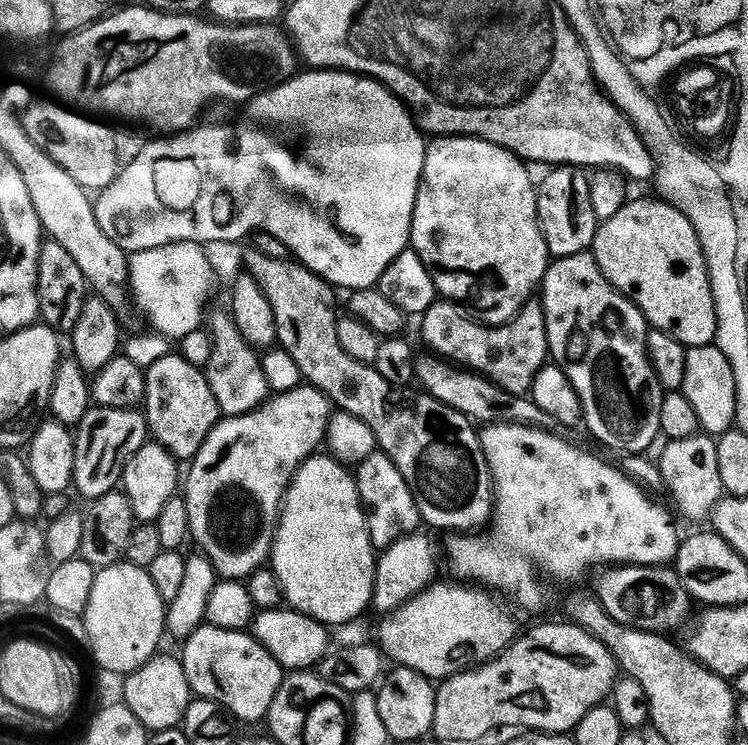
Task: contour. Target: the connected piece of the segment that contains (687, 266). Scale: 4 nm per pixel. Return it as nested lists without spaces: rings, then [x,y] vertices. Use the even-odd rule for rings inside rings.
[[[629,199],[614,218],[603,221],[597,227],[590,251],[604,277],[639,306],[640,313],[655,331],[670,334],[670,338],[682,342],[687,349],[701,348],[715,341],[718,319],[716,300],[712,297],[712,277],[708,275],[708,260],[704,257],[705,248],[700,244],[701,233],[697,225],[673,204],[655,199]]]

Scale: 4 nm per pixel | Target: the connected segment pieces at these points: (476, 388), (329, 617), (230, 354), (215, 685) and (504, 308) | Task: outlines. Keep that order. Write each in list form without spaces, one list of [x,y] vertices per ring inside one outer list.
[[[421,355],[416,362],[417,377],[419,383],[424,383],[423,391],[427,395],[458,410],[462,415],[467,416],[469,421],[480,426],[521,424],[527,428],[535,427],[534,414],[536,415],[537,407],[533,400],[510,394],[499,388],[497,384],[493,384],[491,380],[486,380],[483,376],[469,372],[443,358],[427,355]]]
[[[317,454],[301,466],[296,472],[296,477],[292,479],[292,485],[284,497],[282,511],[280,513],[280,523],[276,529],[276,538],[272,542],[272,554],[270,557],[270,567],[280,580],[280,588],[284,592],[284,600],[295,611],[313,616],[314,619],[320,621],[325,626],[333,626],[332,624],[348,624],[351,620],[356,620],[364,611],[369,611],[372,603],[372,591],[376,585],[376,566],[378,563],[377,549],[372,547],[372,539],[368,533],[368,517],[365,509],[360,502],[360,490],[356,485],[356,477],[345,465],[331,455]]]
[[[231,311],[211,312],[206,316],[206,331],[212,337],[212,353],[206,369],[210,390],[214,390],[214,398],[225,417],[244,416],[269,399],[264,366],[257,349],[242,338],[242,330],[238,330]]]
[[[201,626],[183,641],[182,659],[188,685],[201,700],[213,700],[237,721],[256,724],[265,719],[282,686],[286,672],[255,636]]]
[[[441,136],[433,139],[424,153],[424,179],[412,215],[411,251],[422,258],[433,275],[437,293],[445,301],[469,304],[489,326],[509,324],[515,319],[548,273],[548,247],[536,217],[538,192],[524,168],[525,161],[520,157],[478,136]]]

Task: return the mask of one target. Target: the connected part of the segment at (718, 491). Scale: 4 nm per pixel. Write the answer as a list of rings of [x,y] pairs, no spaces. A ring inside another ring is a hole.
[[[698,434],[694,438],[667,441],[663,446],[664,453],[658,459],[658,467],[667,495],[672,495],[673,502],[690,519],[707,521],[717,504],[726,496],[722,473],[718,471],[716,440],[707,434]]]

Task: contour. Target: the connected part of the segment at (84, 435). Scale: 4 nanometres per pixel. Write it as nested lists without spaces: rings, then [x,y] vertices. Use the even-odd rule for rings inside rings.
[[[92,406],[75,429],[74,439],[76,457],[72,482],[75,491],[80,491],[85,501],[91,502],[121,487],[130,458],[134,458],[134,454],[149,443],[148,418],[143,411],[131,408]]]

